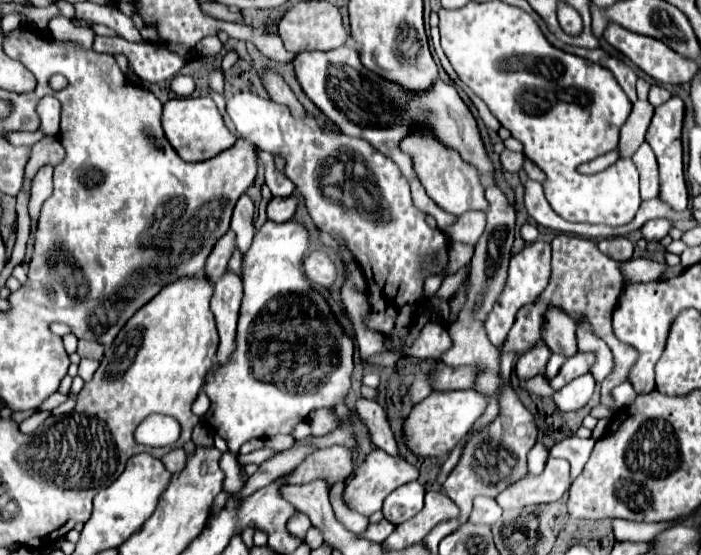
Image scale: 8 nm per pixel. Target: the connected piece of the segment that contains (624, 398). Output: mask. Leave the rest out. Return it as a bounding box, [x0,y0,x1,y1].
[611,383,637,409]

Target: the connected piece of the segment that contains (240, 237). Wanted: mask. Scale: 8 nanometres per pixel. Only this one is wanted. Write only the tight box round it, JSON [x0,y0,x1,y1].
[231,195,255,251]

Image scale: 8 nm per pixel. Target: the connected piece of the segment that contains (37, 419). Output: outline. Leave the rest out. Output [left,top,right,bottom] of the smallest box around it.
[19,411,51,433]

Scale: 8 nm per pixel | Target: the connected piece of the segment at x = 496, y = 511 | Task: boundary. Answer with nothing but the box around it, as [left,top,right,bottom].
[469,497,501,525]

